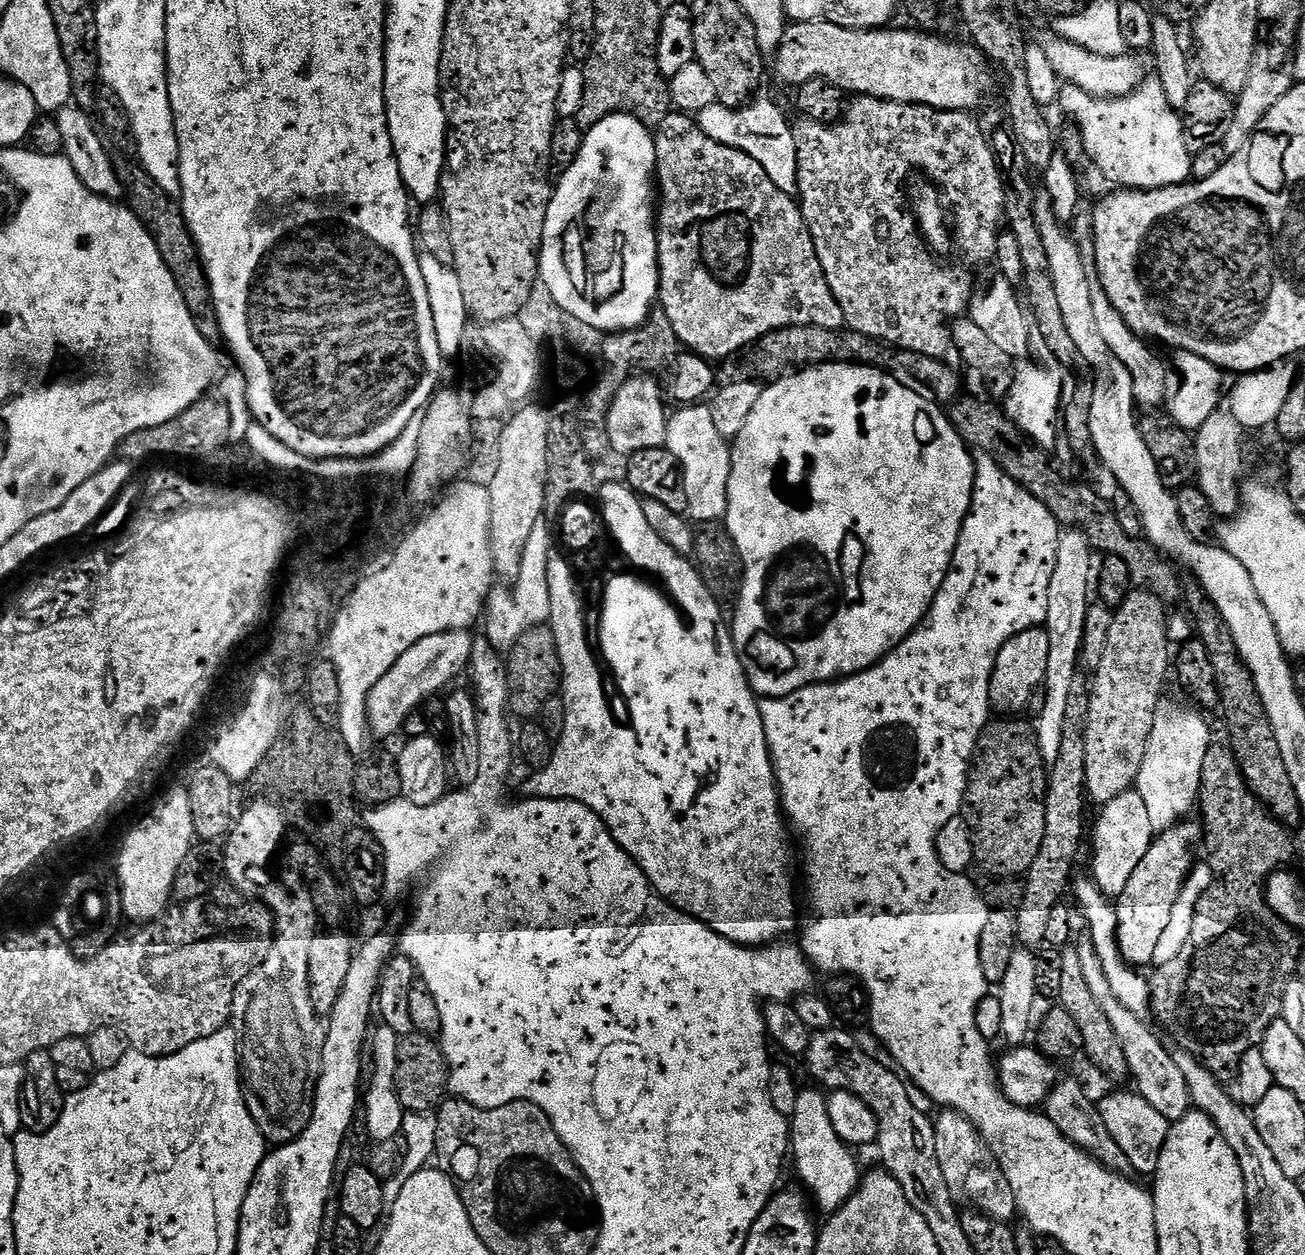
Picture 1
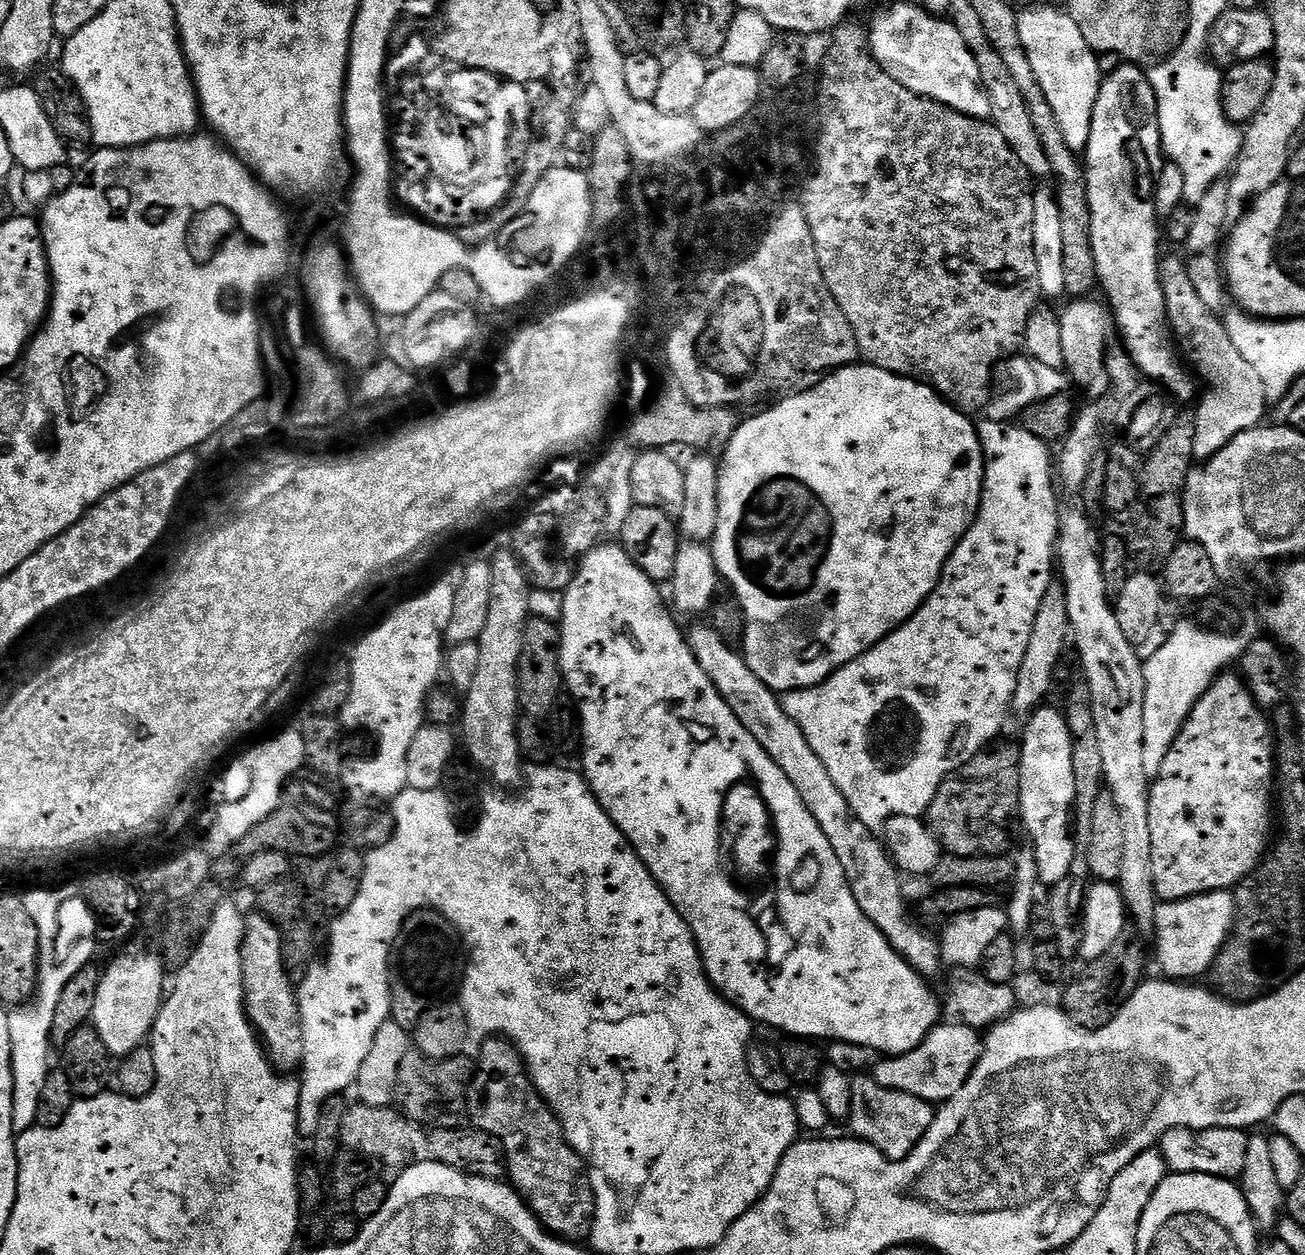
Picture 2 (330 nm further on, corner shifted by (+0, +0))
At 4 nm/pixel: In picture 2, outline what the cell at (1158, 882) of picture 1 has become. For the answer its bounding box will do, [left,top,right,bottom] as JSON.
[1150,674,1278,901]

